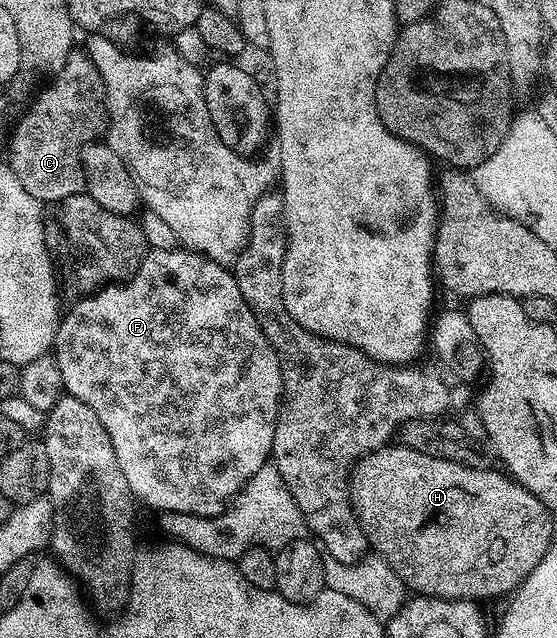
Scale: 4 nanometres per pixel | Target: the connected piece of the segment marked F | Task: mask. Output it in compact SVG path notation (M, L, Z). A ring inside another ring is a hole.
M184 247L171 251L149 249L134 277L124 283L114 283L90 292L82 301L70 307L69 314L60 318L52 352L59 363L59 373L63 375L64 392L79 399L79 403L87 403L87 407L99 415L99 423L103 423L103 431L107 431L111 447L115 447L115 459L119 459L119 467L123 467L127 487L131 487L134 497L142 506L150 505L157 509L158 514L175 511L216 517L218 513L225 512L255 471L270 460L277 413L281 409L281 364L277 352L263 335L261 324L255 319L251 307L247 307L247 299L243 299L243 291L239 291L239 283L233 278L232 272L210 257Z

